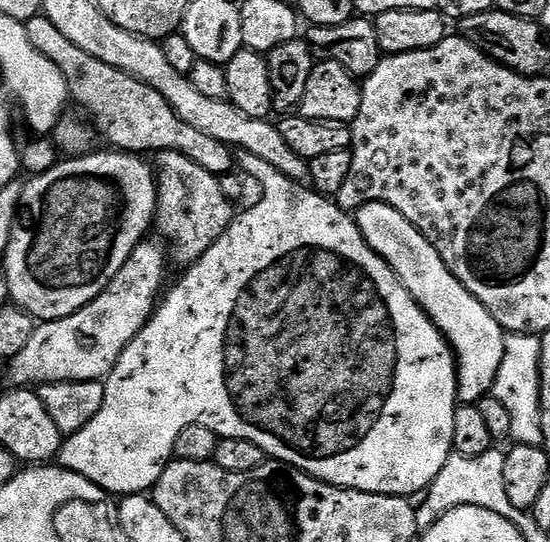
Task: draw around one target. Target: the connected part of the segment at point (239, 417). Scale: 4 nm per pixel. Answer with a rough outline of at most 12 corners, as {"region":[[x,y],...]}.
{"region":[[263,185],[58,464],[143,495],[185,427],[408,499],[455,352],[350,212]]}

